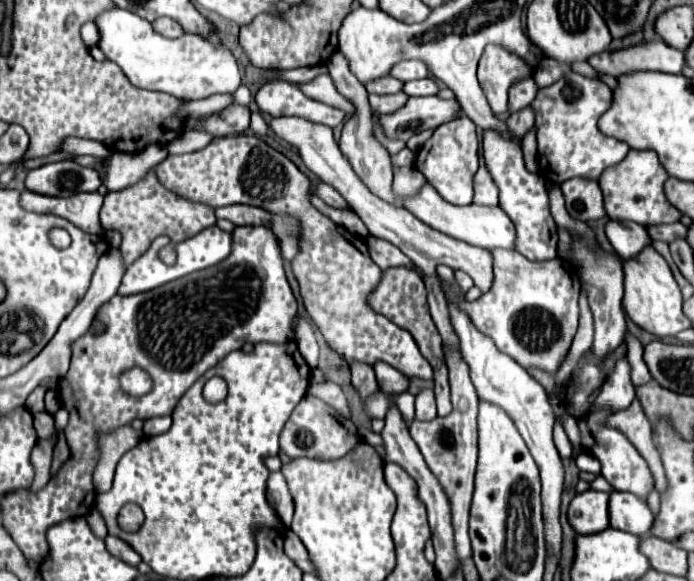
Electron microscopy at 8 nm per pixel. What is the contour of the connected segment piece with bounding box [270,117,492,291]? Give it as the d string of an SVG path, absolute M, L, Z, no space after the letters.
M276 117L270 121L270 129L280 139L288 141L290 145L294 145L298 149L304 165L314 175L322 177L322 181L326 181L328 185L334 185L334 189L338 189L338 193L358 213L358 217L364 221L364 225L382 225L382 239L396 245L416 265L416 269L420 269L424 273L426 291L438 291L438 273L436 273L438 265L448 265L454 271L462 269L474 279L476 287L480 287L482 291L490 289L490 285L492 285L492 253L486 249L480 249L480 247L466 245L466 243L462 243L454 237L448 237L444 233L438 233L436 229L432 229L426 223L422 223L420 219L416 219L402 205L392 205L392 203L382 201L380 197L372 195L368 191L368 187L360 181L360 177L354 173L348 159L340 153L330 127L318 125L318 123L300 119L300 117Z

